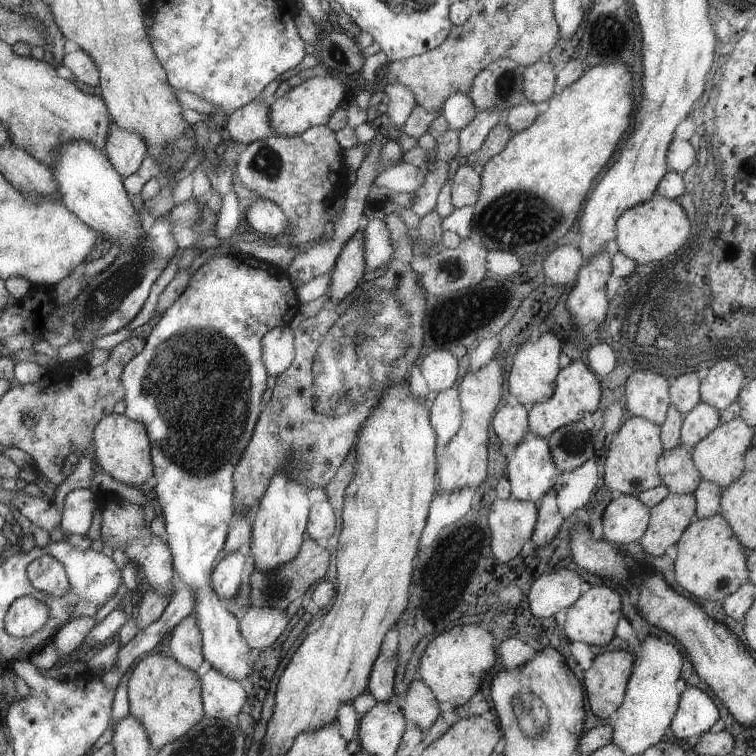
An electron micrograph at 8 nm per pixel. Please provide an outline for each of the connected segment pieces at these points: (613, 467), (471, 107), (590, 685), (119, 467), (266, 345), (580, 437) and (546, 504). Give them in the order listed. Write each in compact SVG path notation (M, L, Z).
M627 416L619 430L615 432L611 444L607 446L605 454L605 470L603 470L603 486L613 496L633 496L637 498L639 492L653 490L661 486L661 478L657 474L657 458L663 454L661 446L661 428L657 424L651 424L643 418L631 418Z
M453 92L443 106L443 116L449 122L451 130L463 132L469 128L477 116L477 102L467 92Z
M613 650L593 658L591 668L583 674L583 686L595 718L607 720L611 712L621 708L625 702L629 676L633 674L633 662L635 660L627 654L627 650Z
M109 414L97 424L93 432L95 444L95 466L99 466L105 474L115 478L121 484L129 484L131 488L147 488L147 480L155 476L155 466L151 460L151 442L147 436L147 428L141 422L129 420L125 414Z
M291 326L275 328L263 336L263 356L267 372L277 380L295 360L295 332Z
M583 422L559 428L549 438L549 444L551 444L551 452L553 452L553 462L557 464L557 468L561 472L565 472L565 470L573 472L589 456L595 456L593 448L591 448L591 432L585 430Z
M551 488L545 494L545 500L539 502L539 510L541 510L541 514L539 514L537 532L533 536L533 542L537 546L545 546L555 540L555 536L559 534L559 530L567 522L561 508L559 508L559 492L555 488Z

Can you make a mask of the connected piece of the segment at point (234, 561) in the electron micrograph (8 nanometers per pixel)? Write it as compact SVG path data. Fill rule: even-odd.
M227 552L227 556L217 564L213 572L213 588L219 596L223 598L235 598L239 588L243 586L243 572L245 572L245 562L247 558L239 552Z

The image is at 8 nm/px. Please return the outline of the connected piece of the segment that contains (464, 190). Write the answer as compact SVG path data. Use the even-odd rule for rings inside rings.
M469 164L461 166L451 178L451 196L455 212L465 208L475 208L481 198L481 186L483 186L481 170L475 170Z

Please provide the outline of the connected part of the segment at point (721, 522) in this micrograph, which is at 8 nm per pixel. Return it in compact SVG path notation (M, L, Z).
M699 482L693 496L697 500L695 520L689 524L681 540L677 542L677 556L673 560L673 576L675 584L685 590L689 596L703 602L719 602L727 600L737 592L737 588L747 582L749 570L741 550L741 542L733 536L727 520L719 514L721 510L721 488L713 482Z

